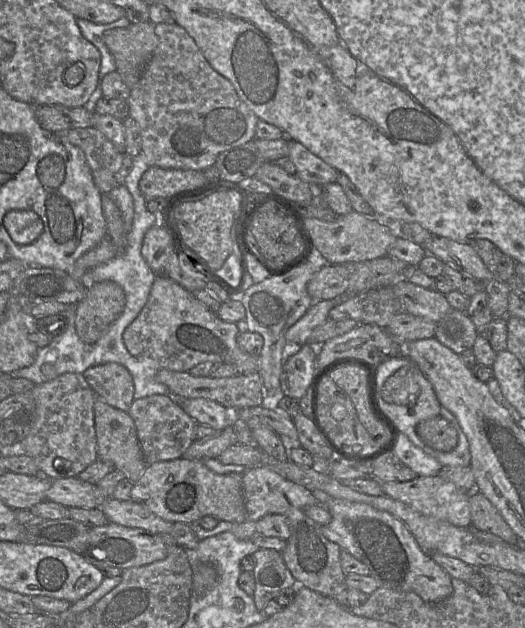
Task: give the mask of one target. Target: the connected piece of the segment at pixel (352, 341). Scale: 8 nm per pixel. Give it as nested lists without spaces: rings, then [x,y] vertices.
[[[359,324],[351,331],[329,339],[321,346],[318,346],[316,367],[323,367],[330,362],[347,358],[363,359],[378,367],[387,359],[401,355],[404,355],[404,346],[394,340],[385,329],[376,324]]]

